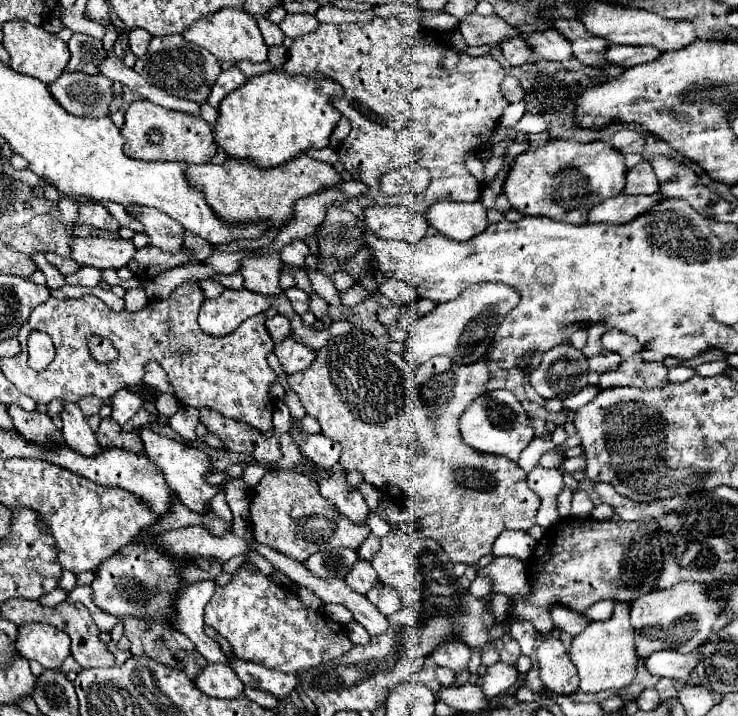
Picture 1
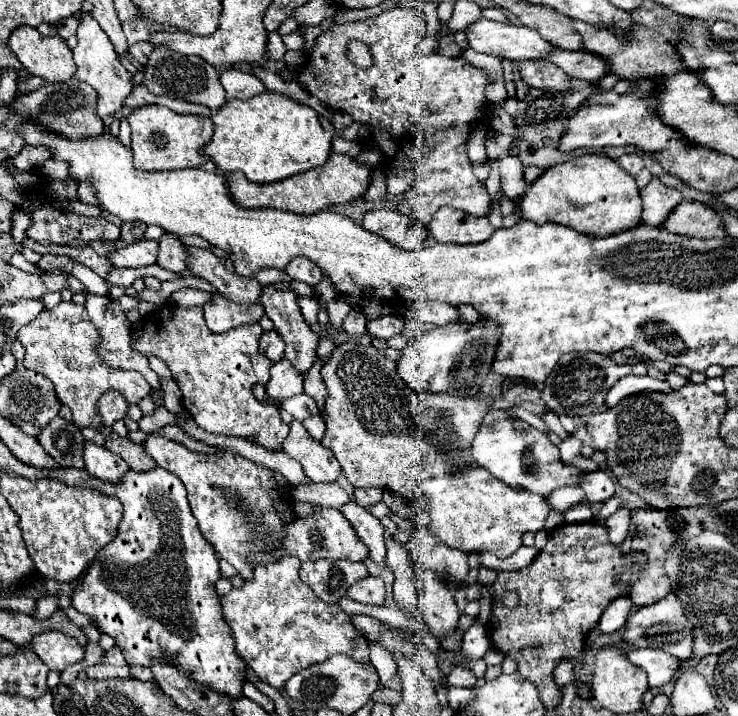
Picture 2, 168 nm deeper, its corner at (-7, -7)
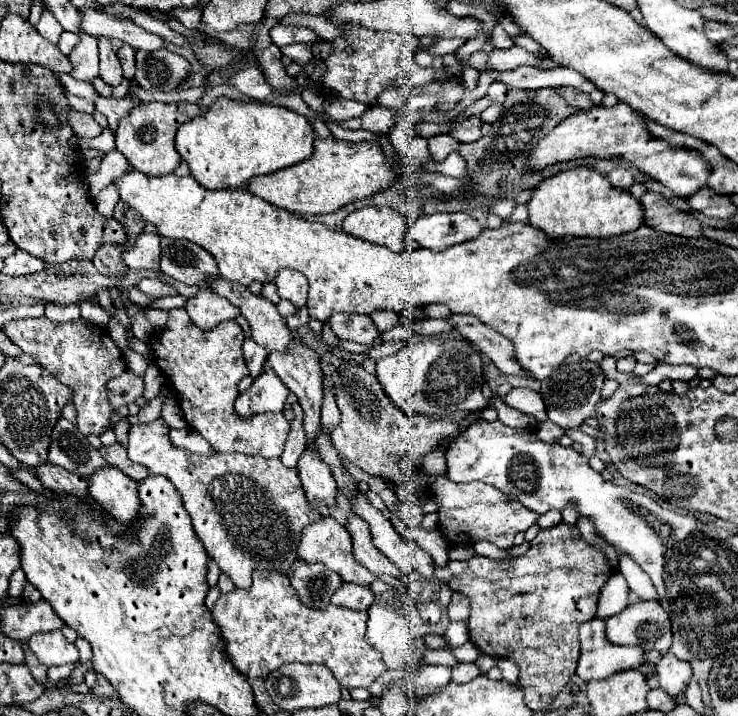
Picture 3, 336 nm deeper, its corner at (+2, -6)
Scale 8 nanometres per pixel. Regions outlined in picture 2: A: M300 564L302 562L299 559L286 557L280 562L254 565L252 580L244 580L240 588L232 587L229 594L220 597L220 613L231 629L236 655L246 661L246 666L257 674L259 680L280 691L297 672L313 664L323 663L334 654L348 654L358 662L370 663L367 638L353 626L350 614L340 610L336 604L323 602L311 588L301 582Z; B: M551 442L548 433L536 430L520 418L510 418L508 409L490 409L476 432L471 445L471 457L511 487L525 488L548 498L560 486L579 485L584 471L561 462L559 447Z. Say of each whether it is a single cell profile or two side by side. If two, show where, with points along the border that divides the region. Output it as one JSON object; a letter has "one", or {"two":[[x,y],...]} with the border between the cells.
{"A":"one","B":"one"}

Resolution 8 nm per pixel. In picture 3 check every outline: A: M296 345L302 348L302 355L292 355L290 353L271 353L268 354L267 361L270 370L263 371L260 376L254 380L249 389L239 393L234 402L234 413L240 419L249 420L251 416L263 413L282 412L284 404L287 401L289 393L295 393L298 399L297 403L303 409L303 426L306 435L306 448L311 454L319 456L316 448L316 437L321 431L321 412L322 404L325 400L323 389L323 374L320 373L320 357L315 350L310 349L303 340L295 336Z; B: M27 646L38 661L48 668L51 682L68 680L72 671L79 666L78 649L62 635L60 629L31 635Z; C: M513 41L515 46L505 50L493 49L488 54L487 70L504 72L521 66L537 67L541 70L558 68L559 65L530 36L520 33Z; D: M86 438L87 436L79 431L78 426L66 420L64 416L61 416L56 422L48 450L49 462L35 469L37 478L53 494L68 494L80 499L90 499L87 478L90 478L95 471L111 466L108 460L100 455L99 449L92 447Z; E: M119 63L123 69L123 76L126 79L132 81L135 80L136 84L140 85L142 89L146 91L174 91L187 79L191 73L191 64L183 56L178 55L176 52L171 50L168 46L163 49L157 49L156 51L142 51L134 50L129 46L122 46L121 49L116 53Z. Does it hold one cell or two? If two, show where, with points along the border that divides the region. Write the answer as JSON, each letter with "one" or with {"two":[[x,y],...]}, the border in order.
{"A":{"two":[[270,369],[280,380],[291,391]]},"B":{"two":[[78,662],[52,665],[48,668]]},"C":{"two":[[515,46],[521,46],[538,56],[545,55]]},"D":{"two":[[49,462],[68,470],[86,478]]},"E":{"two":[[135,50],[134,65],[133,79]]}}

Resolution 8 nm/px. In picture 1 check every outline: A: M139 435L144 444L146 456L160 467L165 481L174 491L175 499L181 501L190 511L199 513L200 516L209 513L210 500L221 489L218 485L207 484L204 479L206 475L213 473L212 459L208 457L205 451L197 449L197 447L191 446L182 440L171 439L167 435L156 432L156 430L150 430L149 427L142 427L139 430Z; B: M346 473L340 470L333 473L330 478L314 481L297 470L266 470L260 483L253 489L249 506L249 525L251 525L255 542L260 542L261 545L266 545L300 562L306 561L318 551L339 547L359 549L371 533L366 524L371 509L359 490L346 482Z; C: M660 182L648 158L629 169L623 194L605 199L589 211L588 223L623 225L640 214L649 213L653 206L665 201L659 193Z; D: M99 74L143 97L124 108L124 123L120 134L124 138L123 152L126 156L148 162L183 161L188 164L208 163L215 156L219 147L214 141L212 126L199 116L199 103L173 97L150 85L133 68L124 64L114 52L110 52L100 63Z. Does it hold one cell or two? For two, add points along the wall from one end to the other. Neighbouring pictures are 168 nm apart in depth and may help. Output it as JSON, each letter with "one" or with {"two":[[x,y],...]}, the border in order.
{"A":"one","B":{"two":[[317,481],[318,492],[342,514],[358,524],[366,525]]},"C":{"two":[[658,192],[646,195],[623,194]]},"D":{"two":[[143,99],[150,100],[171,110],[179,110],[198,116]]}}

